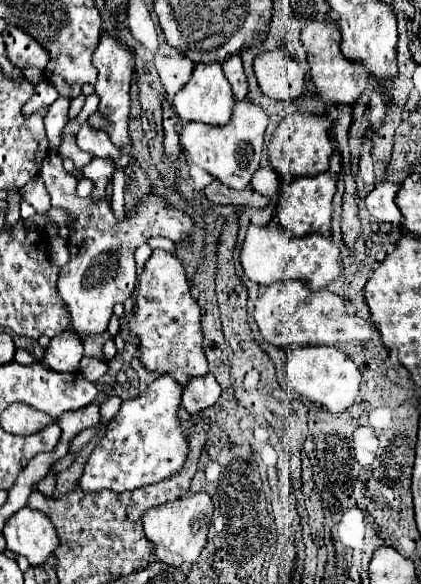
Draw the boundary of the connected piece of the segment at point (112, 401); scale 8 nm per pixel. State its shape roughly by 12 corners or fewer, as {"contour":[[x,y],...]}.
{"contour":[[110,396],[100,406],[100,422],[107,425],[117,414],[122,400]]}

